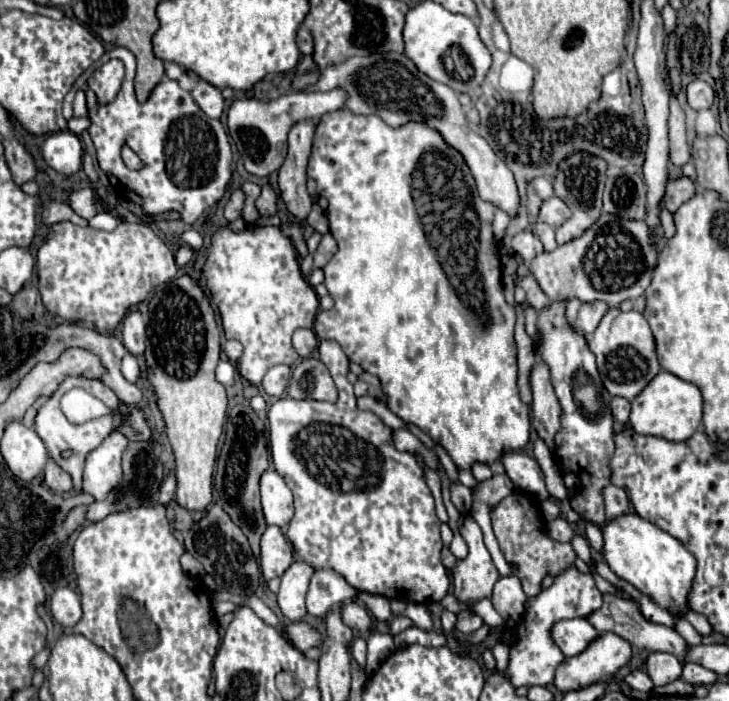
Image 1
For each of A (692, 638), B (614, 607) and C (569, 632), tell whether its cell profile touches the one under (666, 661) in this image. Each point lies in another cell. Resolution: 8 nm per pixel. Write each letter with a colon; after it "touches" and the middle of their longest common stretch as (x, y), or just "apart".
A: apart
B: touches (669, 653)
C: apart

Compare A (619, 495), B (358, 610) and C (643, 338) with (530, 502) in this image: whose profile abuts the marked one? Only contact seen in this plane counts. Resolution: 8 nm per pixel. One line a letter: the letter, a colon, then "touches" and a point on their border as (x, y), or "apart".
A: apart
B: apart
C: apart

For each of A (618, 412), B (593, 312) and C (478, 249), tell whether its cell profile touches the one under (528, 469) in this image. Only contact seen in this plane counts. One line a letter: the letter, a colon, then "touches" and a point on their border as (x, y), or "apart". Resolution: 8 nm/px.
A: apart
B: apart
C: touches (510, 450)

